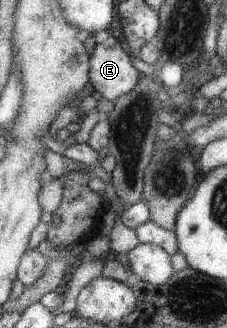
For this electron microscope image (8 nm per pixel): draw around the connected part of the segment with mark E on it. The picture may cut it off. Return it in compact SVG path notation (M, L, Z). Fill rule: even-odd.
M109 36L104 39L102 43L98 43L94 47L94 51L89 55L88 59L88 79L95 93L99 95L102 100L114 101L120 95L130 92L130 89L134 85L138 85L138 77L140 73L134 69L129 59L129 55L124 53L122 47L118 44L118 41Z

